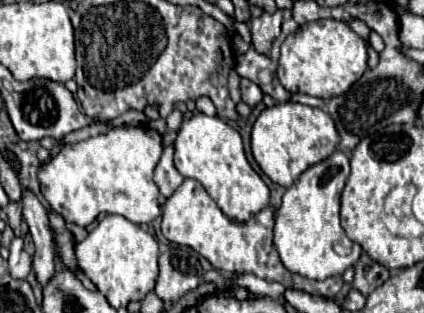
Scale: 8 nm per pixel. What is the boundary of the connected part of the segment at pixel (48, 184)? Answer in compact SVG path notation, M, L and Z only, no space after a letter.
M113 127L97 137L63 145L51 161L41 163L37 173L41 193L53 211L79 227L87 227L99 213L117 213L137 225L151 223L161 215L159 187L153 181L161 151L161 135L151 127Z

